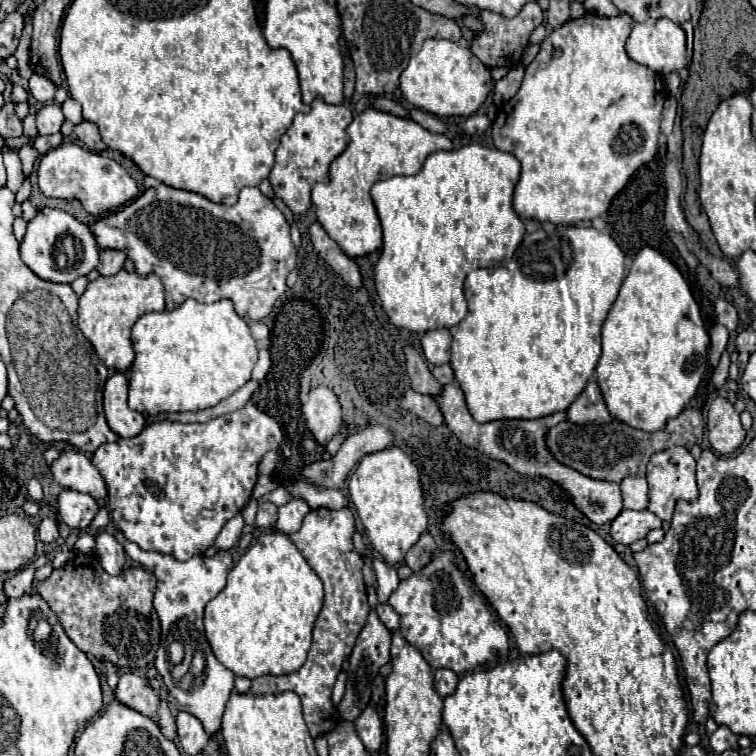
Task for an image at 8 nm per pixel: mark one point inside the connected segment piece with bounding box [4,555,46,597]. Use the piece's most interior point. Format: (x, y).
(21, 582)

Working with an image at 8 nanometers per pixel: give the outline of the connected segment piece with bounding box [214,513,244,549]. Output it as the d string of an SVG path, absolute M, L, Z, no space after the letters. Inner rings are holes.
M238 513L232 521L226 523L226 527L224 527L222 533L218 535L214 547L216 547L216 549L230 549L230 547L238 541L238 537L242 535L242 529L244 529L244 521L242 521L242 515Z

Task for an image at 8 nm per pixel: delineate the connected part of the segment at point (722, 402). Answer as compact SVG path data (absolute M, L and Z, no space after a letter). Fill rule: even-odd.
M716 397L708 409L708 441L720 455L734 453L746 439L740 415L724 397Z

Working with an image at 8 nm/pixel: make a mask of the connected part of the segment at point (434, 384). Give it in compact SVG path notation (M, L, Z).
M408 345L408 347L404 347L404 353L406 353L406 371L408 371L408 377L410 377L412 389L416 393L422 393L422 395L428 395L428 397L438 397L442 393L442 385L430 373L420 351Z

